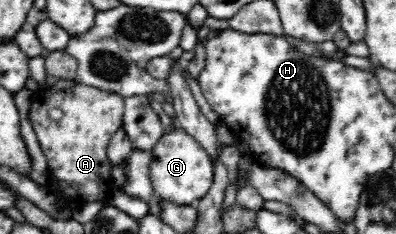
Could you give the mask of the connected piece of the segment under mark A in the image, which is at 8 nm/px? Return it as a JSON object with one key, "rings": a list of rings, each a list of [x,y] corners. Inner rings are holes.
{"rings":[[[77,82],[69,90],[34,91],[29,113],[48,170],[58,180],[56,194],[64,194],[78,205],[105,203],[112,188],[107,146],[113,134],[123,128],[124,97]],[[54,108],[62,112],[58,122],[50,118],[50,110]]]}

